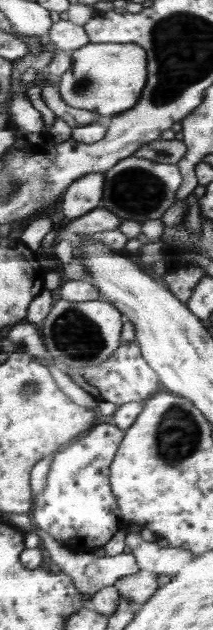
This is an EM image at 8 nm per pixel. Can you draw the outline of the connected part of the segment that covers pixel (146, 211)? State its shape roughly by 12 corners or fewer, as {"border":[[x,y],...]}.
{"border":[[131,155],[104,172],[99,209],[141,225],[175,203],[176,164]]}

